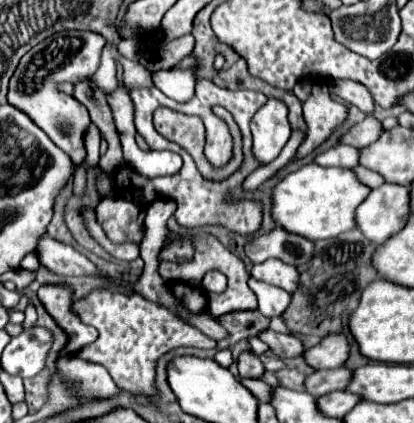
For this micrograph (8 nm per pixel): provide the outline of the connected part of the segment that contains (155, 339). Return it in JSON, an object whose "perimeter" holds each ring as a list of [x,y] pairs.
{"perimeter":[[[98,289],[84,299],[74,301],[74,311],[80,311],[80,319],[99,332],[98,339],[92,345],[78,351],[78,357],[104,365],[114,383],[126,391],[132,391],[134,395],[156,395],[154,365],[162,353],[174,347],[216,347],[216,341],[204,337],[198,329],[184,323],[176,313],[170,313],[166,307],[158,307],[156,303],[146,301],[136,293]]]}

